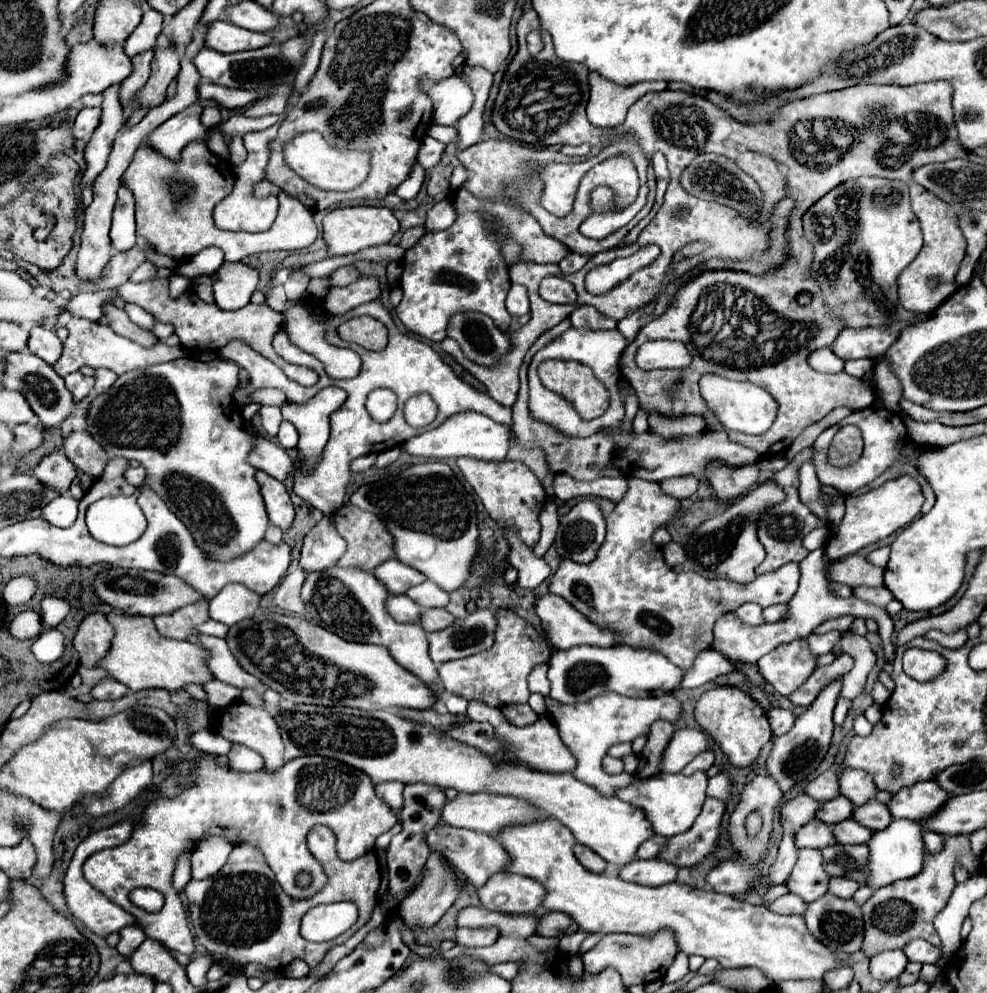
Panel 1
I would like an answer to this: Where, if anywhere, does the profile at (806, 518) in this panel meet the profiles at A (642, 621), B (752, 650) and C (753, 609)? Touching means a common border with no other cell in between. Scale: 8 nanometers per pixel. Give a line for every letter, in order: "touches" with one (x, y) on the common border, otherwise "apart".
A: touches (777, 569)
B: touches (804, 557)
C: apart

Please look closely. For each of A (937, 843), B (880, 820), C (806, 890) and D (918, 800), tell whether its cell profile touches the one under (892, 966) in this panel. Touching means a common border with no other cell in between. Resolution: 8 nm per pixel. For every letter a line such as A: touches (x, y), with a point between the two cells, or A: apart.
A: apart
B: apart
C: apart
D: apart

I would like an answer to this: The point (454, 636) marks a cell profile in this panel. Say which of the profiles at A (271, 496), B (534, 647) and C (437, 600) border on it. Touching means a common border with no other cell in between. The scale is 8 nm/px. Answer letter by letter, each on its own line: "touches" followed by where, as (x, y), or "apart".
A: apart
B: touches (481, 650)
C: apart

